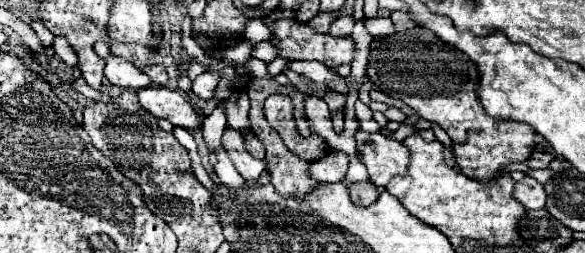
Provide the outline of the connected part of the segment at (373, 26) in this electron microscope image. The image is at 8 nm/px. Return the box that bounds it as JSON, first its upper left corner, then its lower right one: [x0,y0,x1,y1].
[363,16,395,36]

